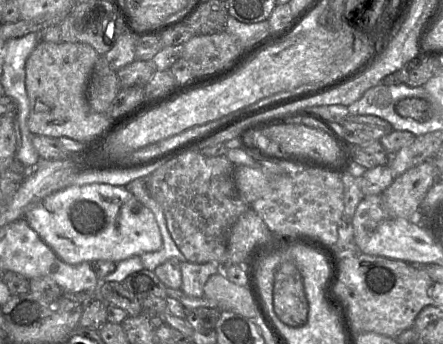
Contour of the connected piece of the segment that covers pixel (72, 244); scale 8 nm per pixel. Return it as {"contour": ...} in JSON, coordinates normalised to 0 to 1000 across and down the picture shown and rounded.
{"contour":[[[210,532],[151,544],[74,590],[54,640],[153,767],[221,756],[266,765],[368,712],[348,622],[282,541]]]}

